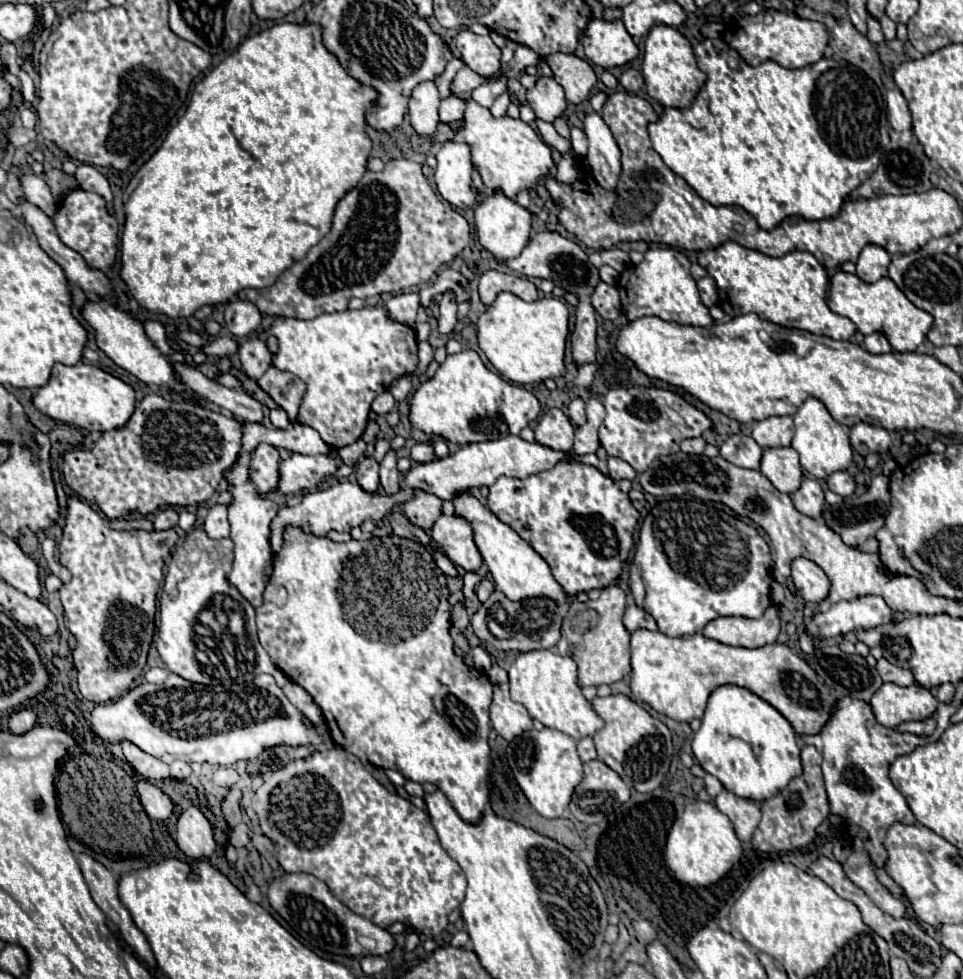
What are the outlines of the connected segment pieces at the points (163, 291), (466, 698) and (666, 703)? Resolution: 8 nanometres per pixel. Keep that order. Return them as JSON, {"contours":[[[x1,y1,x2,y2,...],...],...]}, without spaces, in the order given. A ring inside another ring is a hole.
{"contours":[[[286,22,286,24,272,26,272,28,268,28,268,30,260,32,260,34,244,40,226,60,222,60,216,68,212,68,212,70,194,86,194,92,192,92,192,98,190,98,190,102,188,102,188,108,186,108,184,116,182,116,182,118,176,122,176,126,168,132,168,136,166,136,166,140,162,142,162,146,150,156,148,162,144,162,144,164,138,168,136,176,130,180,130,182,136,182,136,184,130,184,130,186,134,186,134,190,124,196,124,210,126,210,126,200,128,200,128,210,126,210,126,226,124,226,124,232,122,232,122,254,120,254,120,264,122,264,122,268,120,268,120,278,126,282,126,286,128,286,128,290,132,292,132,296,134,296,146,310,150,310,150,312,154,312,154,314,164,314,164,316,168,316,168,318,188,318,188,316,192,316,192,314,194,314,198,308,202,308,202,306,212,306,212,304,224,304,224,302,228,302,228,300,230,300,234,294,238,294,242,288,268,288,268,286,272,286,272,284,276,282,276,278,278,278,286,268,290,268,294,262,302,260,302,258,306,256,306,252,308,252,312,246,316,246,316,244,330,232,332,216,334,216,334,208,336,208,338,200,340,200,350,188,354,188,354,186,360,182,362,174,366,172,366,160,368,160,370,150,372,150,372,140,370,140,368,134,366,134,366,108,374,102,374,98,376,98,374,90,370,90,368,86,362,86,360,82,354,82,354,78,350,78,350,74,346,74,346,72,342,70,342,66,338,66,338,60,322,46,322,28,320,28,318,24,288,24,288,22]],[[298,528,286,530,284,534,284,546,274,562,274,572,266,584,264,590,264,604,256,608,256,624,258,624,258,638,264,650,270,654,272,662,296,684,300,684,320,706,326,726,334,738,336,744,346,748,350,754,358,756,362,762,370,762,378,768,392,768,398,770,408,780,414,780,418,784,430,782,438,784,444,796,450,800,454,810,460,814,464,822,478,824,486,806,490,804,490,790,488,790,488,766,490,766,490,746,488,746,488,706,492,702,492,686,488,678,476,678,474,668,466,666,462,658,454,654,454,642,450,638,450,608,448,608,448,586,444,572,436,566,432,554,428,550,422,550,420,546,414,546,414,542,402,542,402,538,394,536,382,536,372,538,366,542,332,542,330,538,318,538,312,534,306,534],[274,588,284,588,286,596,274,594]],[[634,630,630,634,630,690,656,712,690,722,702,718,708,696,722,684,738,684,770,702,798,734,816,734,828,722,834,708,832,690,818,680,814,670,786,644,762,648,734,648,704,634,670,638,662,632]]]}

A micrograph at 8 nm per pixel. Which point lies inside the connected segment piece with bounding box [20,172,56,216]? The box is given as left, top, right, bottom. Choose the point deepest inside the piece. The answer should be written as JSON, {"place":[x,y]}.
{"place":[35,189]}

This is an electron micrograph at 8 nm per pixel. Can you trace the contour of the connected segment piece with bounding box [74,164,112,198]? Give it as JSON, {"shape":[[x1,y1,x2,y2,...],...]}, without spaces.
{"shape":[[80,164,74,172,78,184,84,188,84,190,94,190,98,194,102,194,106,198,106,194,112,194,110,192,110,186,108,186,108,180,90,164]]}

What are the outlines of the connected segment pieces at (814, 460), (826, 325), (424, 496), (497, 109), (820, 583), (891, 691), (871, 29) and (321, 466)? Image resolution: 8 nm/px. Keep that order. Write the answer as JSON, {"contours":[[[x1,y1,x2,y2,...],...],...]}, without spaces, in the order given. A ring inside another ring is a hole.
{"contours":[[[818,398,804,400,804,404,794,414,794,424,796,424,796,432,792,438,792,448,800,454,800,464,810,476,828,478,830,474,848,468,848,464,852,462,852,446,848,434,842,428,842,424,838,424,830,416,826,406]],[[728,240,718,248,698,252,698,264,716,280,720,294,718,306,730,318,754,312,762,320,770,320,786,328,800,328,834,340,854,338,854,322,828,308,828,274,810,252,788,252,786,256,772,258]],[[414,490,414,496,410,500,406,500,402,504,402,508,410,522,428,530,436,522,436,518,442,514,442,510,440,510,442,500,434,494,424,492,424,490]],[[500,94,496,100,494,100,494,104,490,106,490,112,498,118,498,116,504,116,506,114,506,108,508,108,508,104,510,104,510,98,508,98,508,94]],[[808,558,792,560,792,582,806,602,820,602,830,592,830,580,824,570]],[[884,682,872,694,870,706,882,726,896,728,908,720,924,720,938,708,938,700,918,684,898,686]],[[868,16,868,34,866,34,866,38,868,38,872,44,882,44,882,42,884,42,880,24,878,24,878,20,874,20,872,16]],[[292,454,288,460,280,462,280,484,270,494,262,494,266,498,278,498,290,492,312,490,316,488,328,474,334,474,342,466,340,456,332,454]]]}

